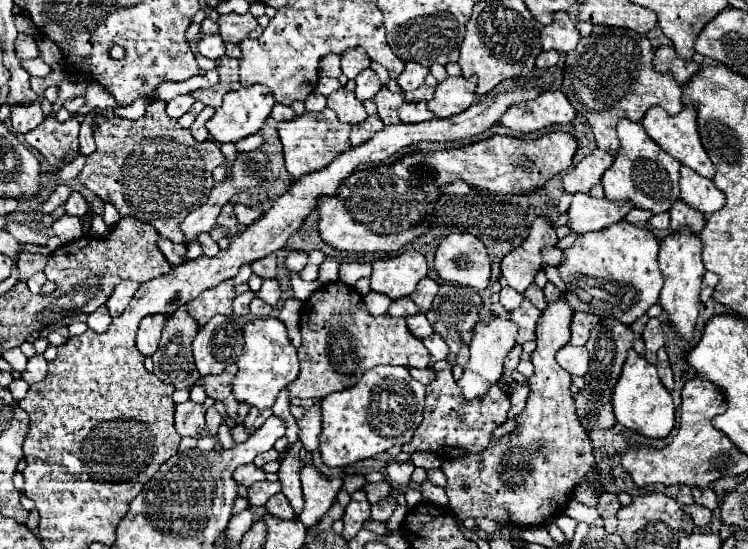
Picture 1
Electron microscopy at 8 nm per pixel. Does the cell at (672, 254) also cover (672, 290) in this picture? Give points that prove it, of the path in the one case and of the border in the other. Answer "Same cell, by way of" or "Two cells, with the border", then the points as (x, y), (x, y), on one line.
Same cell, by way of (674, 272)

